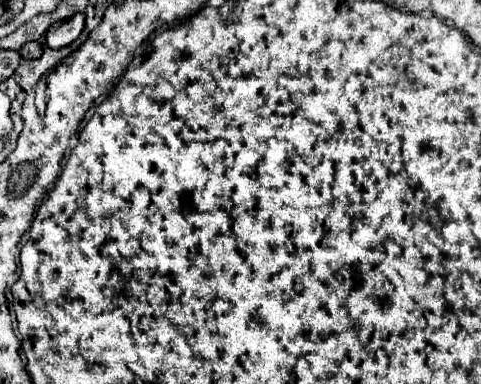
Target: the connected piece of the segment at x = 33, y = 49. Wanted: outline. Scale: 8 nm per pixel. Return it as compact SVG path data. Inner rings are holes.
M26 42L22 48L20 48L20 54L24 60L36 60L42 56L42 46L38 42Z

